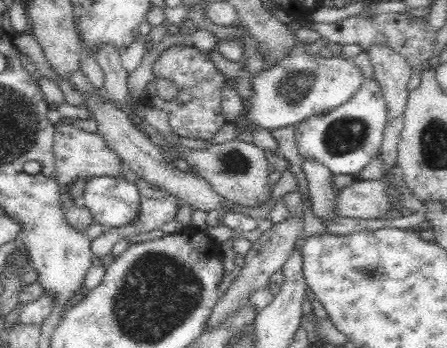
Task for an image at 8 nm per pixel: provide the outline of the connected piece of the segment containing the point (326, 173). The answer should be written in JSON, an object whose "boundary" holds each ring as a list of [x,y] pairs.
{"boundary":[[[304,158],[301,166],[307,179],[314,216],[319,220],[338,218],[334,211],[337,190],[332,186],[333,174],[313,158]]]}

